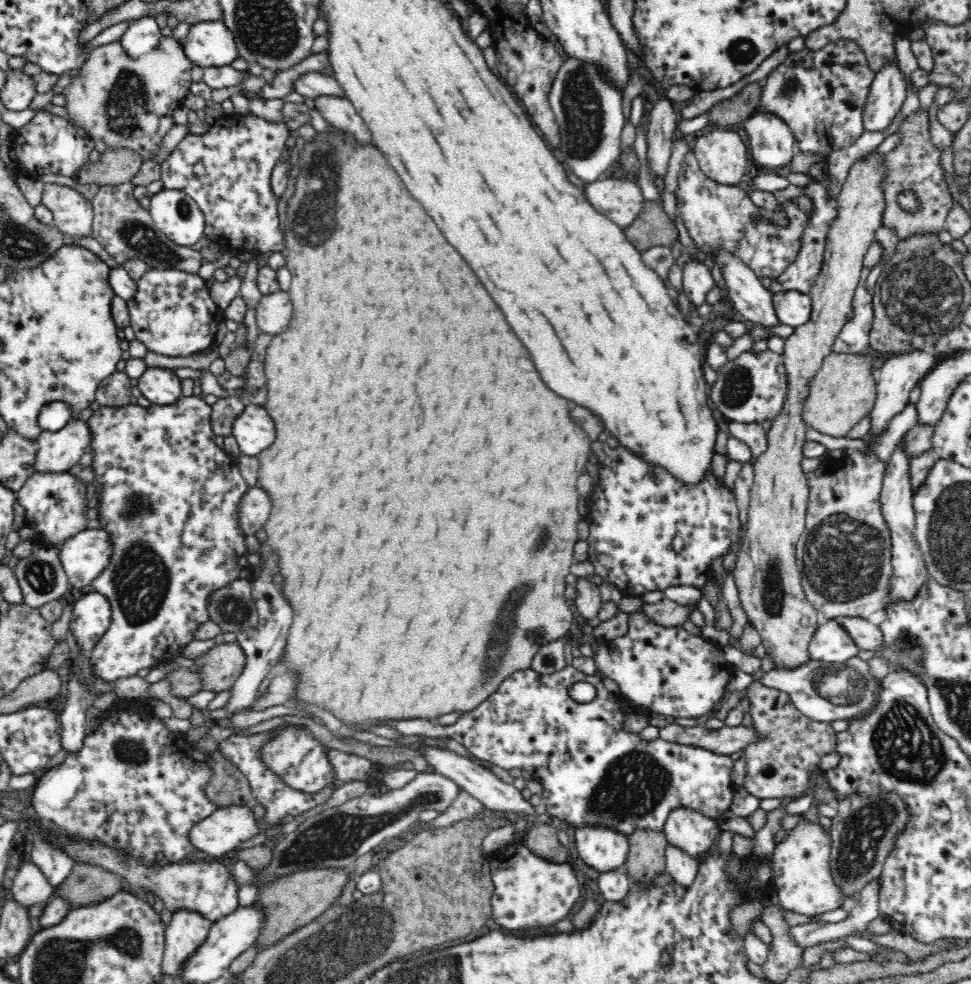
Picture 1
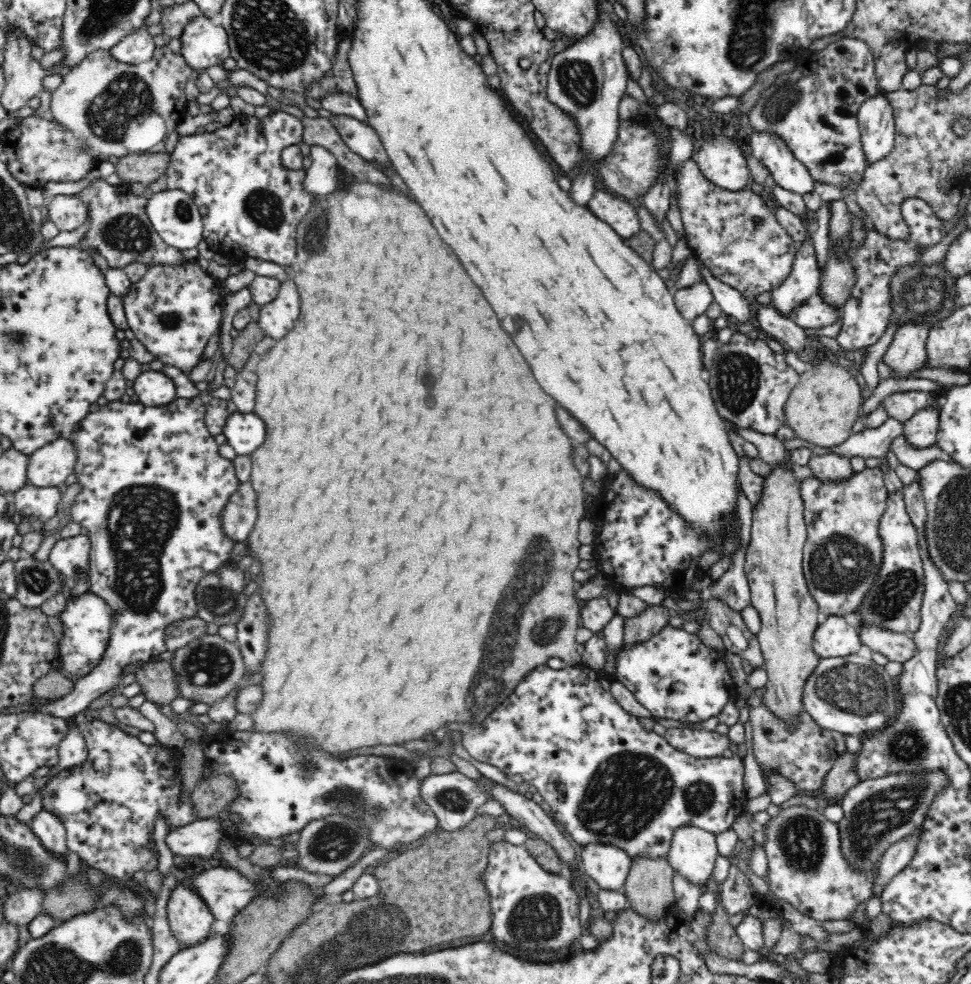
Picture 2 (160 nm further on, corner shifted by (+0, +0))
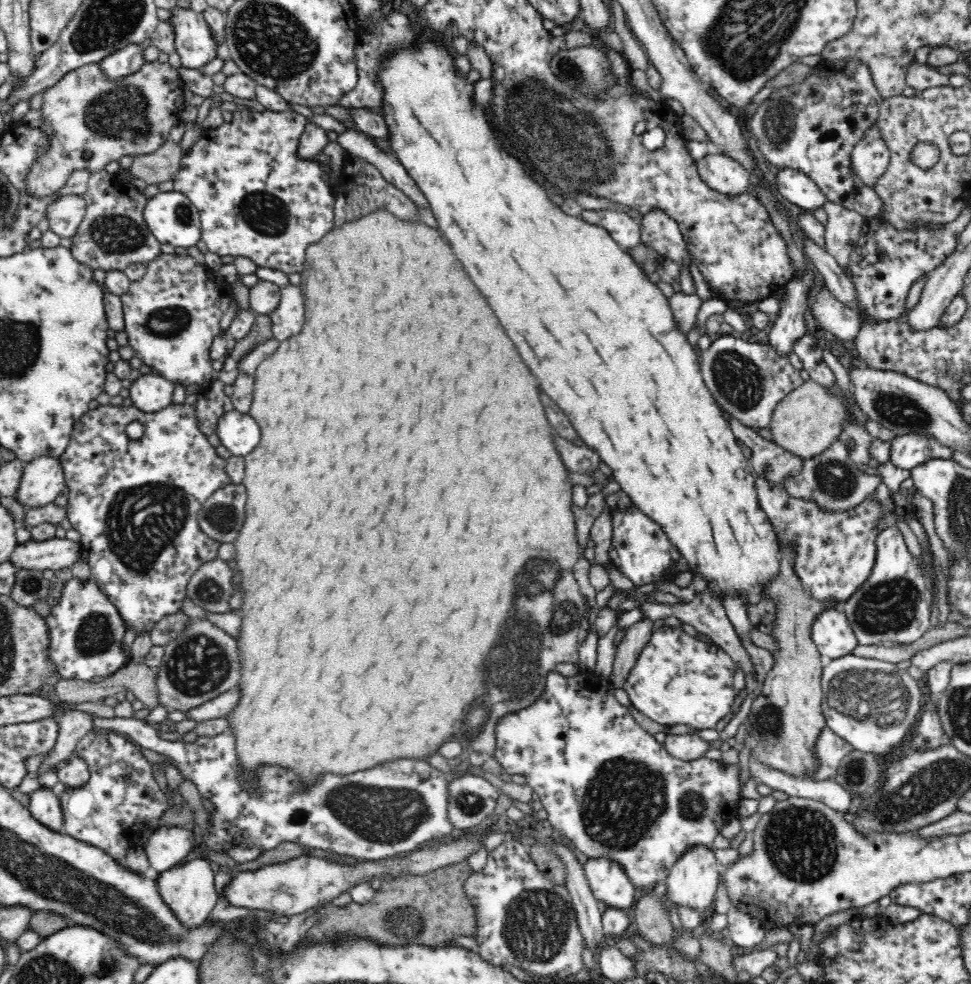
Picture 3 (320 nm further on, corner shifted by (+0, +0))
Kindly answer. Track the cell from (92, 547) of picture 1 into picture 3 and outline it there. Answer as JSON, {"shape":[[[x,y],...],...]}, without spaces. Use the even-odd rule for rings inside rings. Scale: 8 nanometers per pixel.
{"shape":[[[65,538],[32,540],[19,543],[12,552],[9,562],[18,569],[60,570],[71,567],[81,559],[81,545]]]}

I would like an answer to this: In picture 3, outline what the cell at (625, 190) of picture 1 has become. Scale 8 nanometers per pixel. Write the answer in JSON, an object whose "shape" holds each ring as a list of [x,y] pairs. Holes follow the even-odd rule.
{"shape":[[[583,210],[580,218],[585,223],[606,229],[618,246],[625,251],[641,242],[639,222],[623,211]]]}

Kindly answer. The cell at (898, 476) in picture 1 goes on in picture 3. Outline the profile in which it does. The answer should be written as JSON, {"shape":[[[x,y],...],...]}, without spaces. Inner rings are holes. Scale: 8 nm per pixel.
{"shape":[[[898,527],[880,531],[876,539],[877,556],[866,582],[843,602],[843,611],[859,645],[906,645],[930,629],[930,591]]]}

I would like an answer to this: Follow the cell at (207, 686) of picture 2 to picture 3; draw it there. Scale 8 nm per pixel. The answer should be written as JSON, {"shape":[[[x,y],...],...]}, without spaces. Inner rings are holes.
{"shape":[[[190,618],[186,628],[182,630],[178,638],[168,641],[163,646],[164,653],[161,661],[155,669],[156,686],[158,690],[158,702],[167,710],[189,711],[208,700],[212,700],[222,694],[234,690],[240,680],[240,655],[236,639],[232,638],[225,630],[218,628],[207,618]]]}

